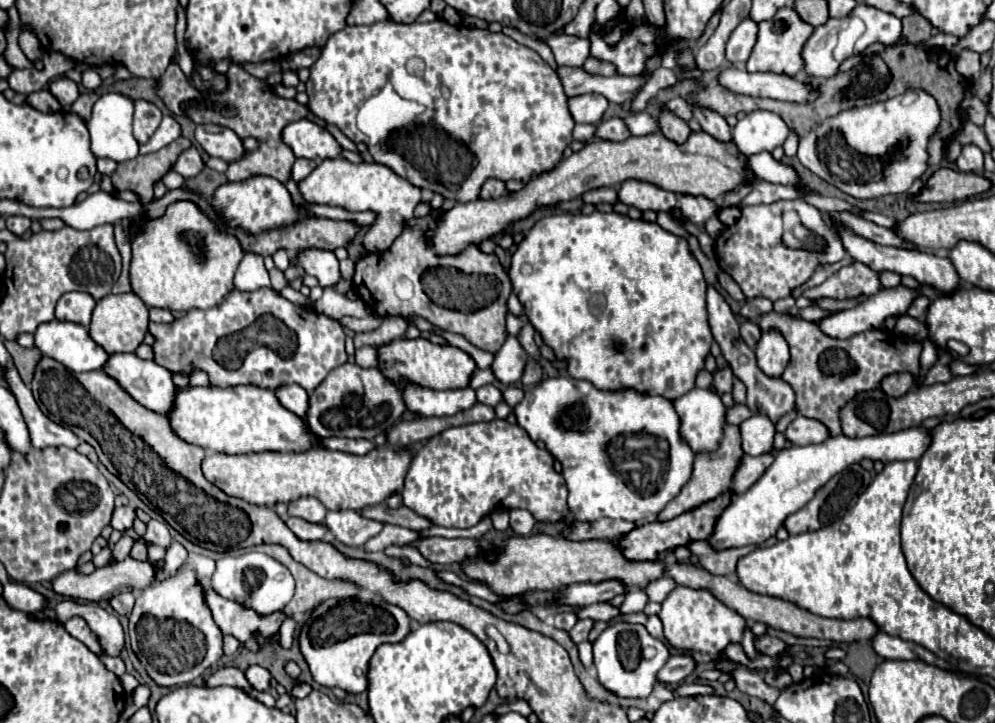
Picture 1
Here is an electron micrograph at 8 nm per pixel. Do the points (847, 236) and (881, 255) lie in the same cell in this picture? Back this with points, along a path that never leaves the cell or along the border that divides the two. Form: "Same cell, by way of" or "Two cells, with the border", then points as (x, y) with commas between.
Same cell, by way of (863, 249)

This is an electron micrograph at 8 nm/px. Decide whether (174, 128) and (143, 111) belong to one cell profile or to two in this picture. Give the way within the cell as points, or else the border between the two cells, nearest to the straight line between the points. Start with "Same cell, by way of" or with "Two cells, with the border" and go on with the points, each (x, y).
Two cells, with the border (139, 145), (145, 144), (150, 139), (150, 136), (152, 136), (152, 134), (156, 132), (158, 126), (160, 125), (160, 122), (162, 121), (163, 116)

